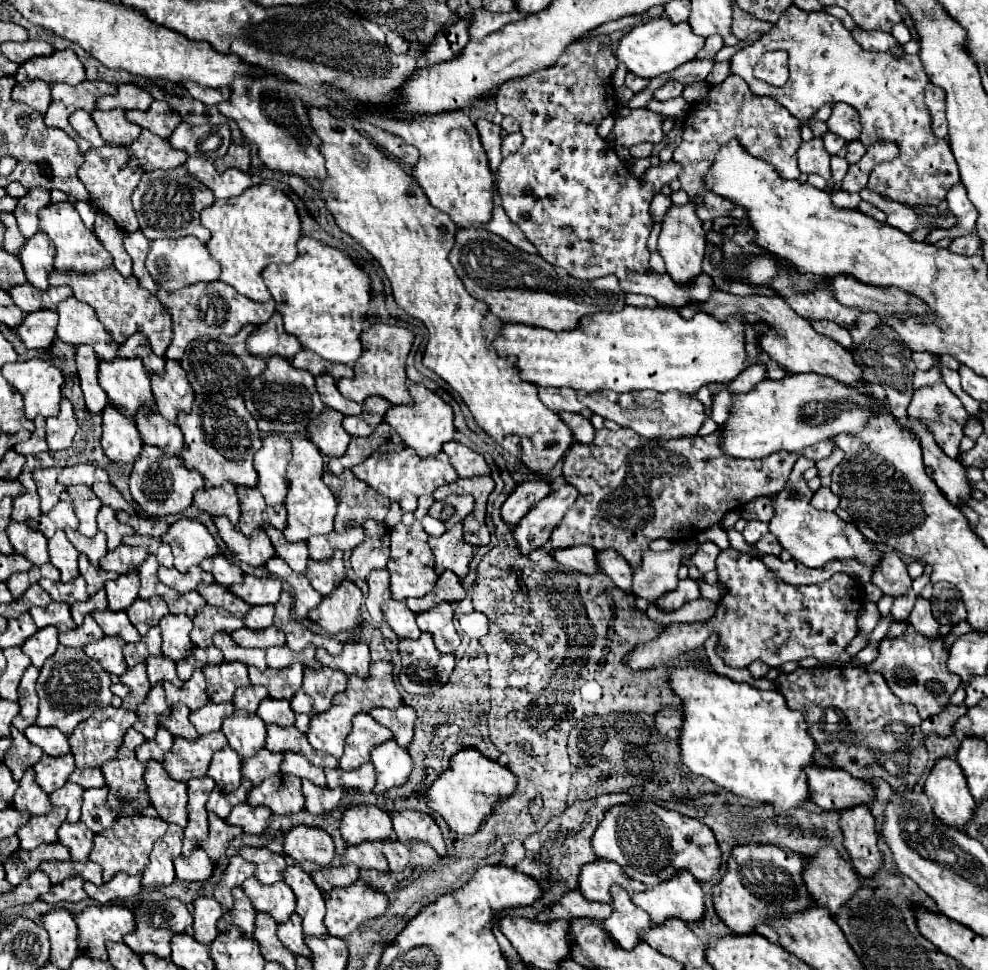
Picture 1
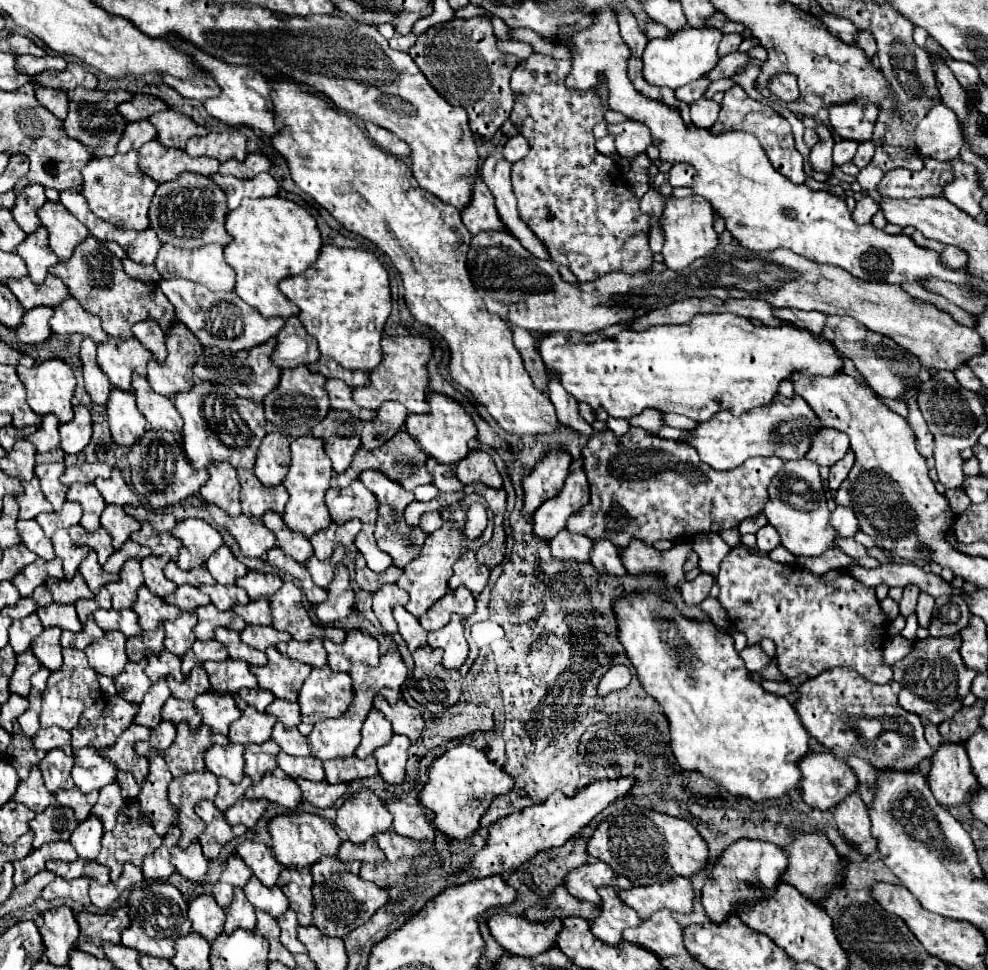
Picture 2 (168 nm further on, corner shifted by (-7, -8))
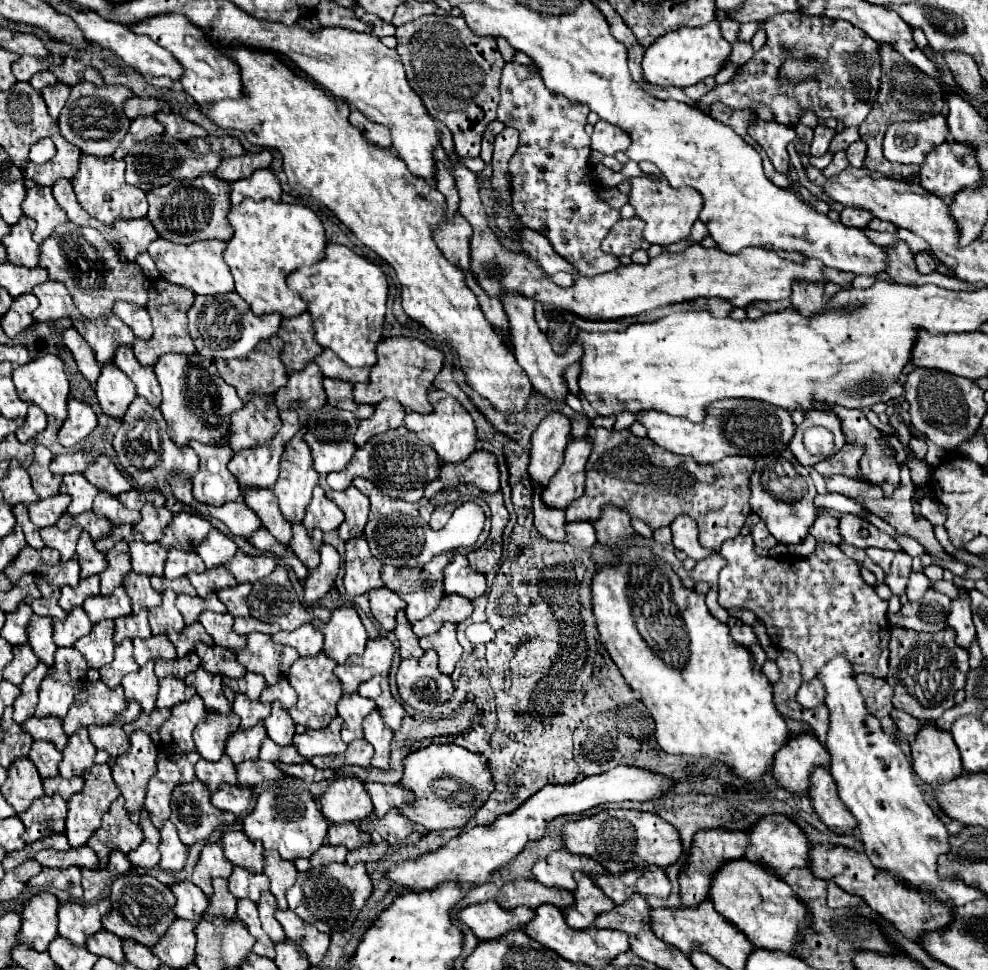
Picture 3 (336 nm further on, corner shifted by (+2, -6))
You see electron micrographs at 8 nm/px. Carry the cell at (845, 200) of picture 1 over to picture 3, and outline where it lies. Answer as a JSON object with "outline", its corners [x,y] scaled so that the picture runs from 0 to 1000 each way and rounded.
{"outline":[[[854,214],[852,219],[850,219],[850,229],[854,231],[854,233],[862,233],[862,235],[877,235],[879,233],[879,229],[883,227],[885,223],[881,221],[881,219],[870,219],[868,214]]]}

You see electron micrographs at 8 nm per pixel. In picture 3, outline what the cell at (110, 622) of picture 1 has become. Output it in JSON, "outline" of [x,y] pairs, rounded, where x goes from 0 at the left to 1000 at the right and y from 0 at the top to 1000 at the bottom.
{"outline":[[[119,604],[111,614],[91,614],[87,621],[85,621],[85,629],[89,633],[89,637],[97,643],[101,639],[107,639],[107,637],[121,637],[121,635],[130,635],[134,633],[134,627],[132,627],[132,616],[126,608],[126,604]]]}

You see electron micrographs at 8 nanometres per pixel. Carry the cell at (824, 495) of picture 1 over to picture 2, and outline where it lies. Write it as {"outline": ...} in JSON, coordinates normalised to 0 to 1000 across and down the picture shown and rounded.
{"outline":[[[847,522],[847,524],[843,526],[839,538],[841,538],[841,542],[843,542],[853,555],[859,555],[859,553],[863,553],[863,551],[869,546],[869,544],[867,544],[867,534],[865,534],[863,526],[857,524],[857,522]]]}

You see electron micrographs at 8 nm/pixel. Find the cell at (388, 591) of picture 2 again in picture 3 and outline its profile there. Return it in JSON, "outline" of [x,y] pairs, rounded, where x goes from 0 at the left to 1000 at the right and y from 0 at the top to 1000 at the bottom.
{"outline":[[[381,606],[374,612],[374,627],[377,633],[381,637],[381,641],[389,647],[389,649],[399,649],[401,645],[401,631],[411,627],[411,621],[401,614],[401,610],[393,608],[393,606]]]}

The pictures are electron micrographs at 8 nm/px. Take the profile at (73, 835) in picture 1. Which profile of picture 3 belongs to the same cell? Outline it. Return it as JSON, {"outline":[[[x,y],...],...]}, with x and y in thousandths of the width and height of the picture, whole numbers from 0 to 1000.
{"outline":[[[95,788],[85,796],[85,812],[69,825],[67,862],[73,874],[85,872],[93,858],[101,854],[101,845],[111,829],[121,821],[113,808],[113,794],[109,788]]]}

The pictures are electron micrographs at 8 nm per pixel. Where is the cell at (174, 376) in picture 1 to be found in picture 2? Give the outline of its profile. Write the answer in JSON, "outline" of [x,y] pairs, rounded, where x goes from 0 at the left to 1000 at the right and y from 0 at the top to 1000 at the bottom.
{"outline":[[[179,332],[175,340],[169,344],[169,371],[167,377],[159,377],[159,373],[151,371],[149,377],[149,392],[153,400],[167,410],[177,410],[179,404],[183,402],[193,402],[195,388],[191,386],[195,373],[203,367],[205,357]]]}

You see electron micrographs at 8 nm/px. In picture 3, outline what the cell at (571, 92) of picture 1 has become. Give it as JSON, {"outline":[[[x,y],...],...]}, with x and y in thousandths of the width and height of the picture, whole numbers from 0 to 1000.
{"outline":[[[514,64],[510,68],[506,97],[508,103],[504,109],[504,124],[512,130],[520,130],[522,134],[526,134],[526,153],[520,159],[516,171],[516,198],[520,219],[526,223],[530,233],[551,241],[559,249],[563,260],[567,260],[567,264],[579,268],[587,285],[605,285],[623,278],[628,274],[626,266],[619,262],[611,262],[607,258],[607,249],[609,245],[613,245],[615,237],[623,231],[623,227],[628,227],[628,219],[609,208],[603,198],[605,194],[601,190],[601,173],[595,169],[595,161],[599,157],[597,140],[591,134],[597,113],[591,111],[591,107],[579,107],[577,103],[571,103],[571,99],[563,95],[555,95],[540,68],[530,70],[522,64]]]}

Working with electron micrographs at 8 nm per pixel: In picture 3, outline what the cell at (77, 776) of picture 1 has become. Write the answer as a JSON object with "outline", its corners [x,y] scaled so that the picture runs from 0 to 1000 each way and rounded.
{"outline":[[[81,748],[73,759],[69,769],[65,771],[65,781],[61,786],[61,798],[65,802],[71,802],[75,798],[83,800],[85,794],[89,794],[89,790],[95,788],[95,777],[97,771],[89,761],[89,753],[85,748]]]}

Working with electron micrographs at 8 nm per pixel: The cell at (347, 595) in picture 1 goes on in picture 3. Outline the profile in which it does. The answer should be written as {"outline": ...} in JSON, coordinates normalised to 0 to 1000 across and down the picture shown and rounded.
{"outline":[[[326,561],[324,581],[318,588],[314,588],[314,592],[308,598],[308,619],[312,625],[320,623],[330,610],[334,610],[334,606],[338,604],[338,596],[342,592],[342,584],[344,573],[340,565],[336,565],[334,561]]]}

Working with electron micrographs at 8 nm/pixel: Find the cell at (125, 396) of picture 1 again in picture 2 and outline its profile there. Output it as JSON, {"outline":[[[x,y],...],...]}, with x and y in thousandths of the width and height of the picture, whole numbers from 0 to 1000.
{"outline":[[[110,348],[106,357],[98,357],[98,373],[104,386],[112,392],[114,400],[133,402],[135,386],[147,388],[147,377],[153,371],[151,361],[147,361],[137,348],[122,353],[120,348]]]}

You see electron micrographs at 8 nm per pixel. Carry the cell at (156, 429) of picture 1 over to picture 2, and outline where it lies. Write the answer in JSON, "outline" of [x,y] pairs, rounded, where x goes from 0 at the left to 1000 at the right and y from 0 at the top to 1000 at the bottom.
{"outline":[[[135,390],[135,402],[139,421],[147,429],[153,443],[171,443],[175,447],[183,447],[185,431],[175,419],[175,412],[163,410],[163,406],[155,404],[149,390]]]}

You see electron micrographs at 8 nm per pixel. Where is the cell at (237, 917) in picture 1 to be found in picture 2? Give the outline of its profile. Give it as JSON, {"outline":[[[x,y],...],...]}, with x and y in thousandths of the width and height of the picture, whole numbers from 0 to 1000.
{"outline":[[[244,915],[238,918],[238,926],[236,926],[234,934],[228,936],[228,942],[230,942],[230,951],[228,951],[228,961],[230,963],[234,963],[240,957],[258,959],[258,955],[260,955],[258,936],[250,930],[250,926],[248,926]]]}

